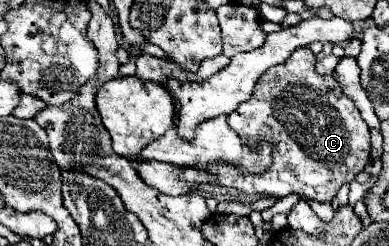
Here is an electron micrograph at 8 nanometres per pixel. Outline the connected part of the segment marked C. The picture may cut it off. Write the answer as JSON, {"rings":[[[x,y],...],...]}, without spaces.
{"rings":[[[301,47],[301,49],[293,51],[293,55],[283,65],[271,67],[257,81],[257,87],[249,101],[241,103],[239,109],[235,109],[231,115],[227,115],[229,127],[243,139],[245,145],[249,145],[253,149],[263,141],[273,145],[273,153],[271,153],[273,163],[263,175],[245,173],[245,171],[239,171],[237,167],[231,167],[225,163],[209,163],[209,165],[193,165],[193,167],[215,175],[217,179],[213,181],[213,185],[233,187],[233,189],[239,189],[249,195],[261,193],[261,195],[271,195],[271,197],[285,197],[285,195],[297,193],[297,195],[305,195],[313,201],[331,203],[331,199],[337,195],[339,187],[343,183],[353,181],[363,171],[363,167],[369,163],[371,143],[369,143],[369,127],[361,119],[357,105],[343,93],[335,75],[319,75],[315,71],[315,63],[317,63],[317,59],[311,49]]]}

